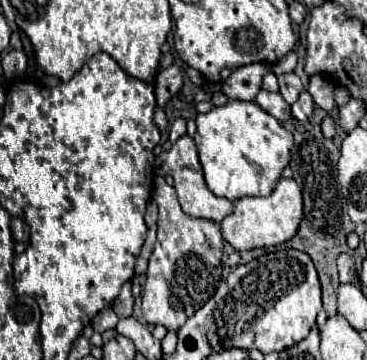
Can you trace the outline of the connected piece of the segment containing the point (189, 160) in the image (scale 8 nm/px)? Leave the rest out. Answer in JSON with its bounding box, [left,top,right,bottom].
[161,134,233,222]

